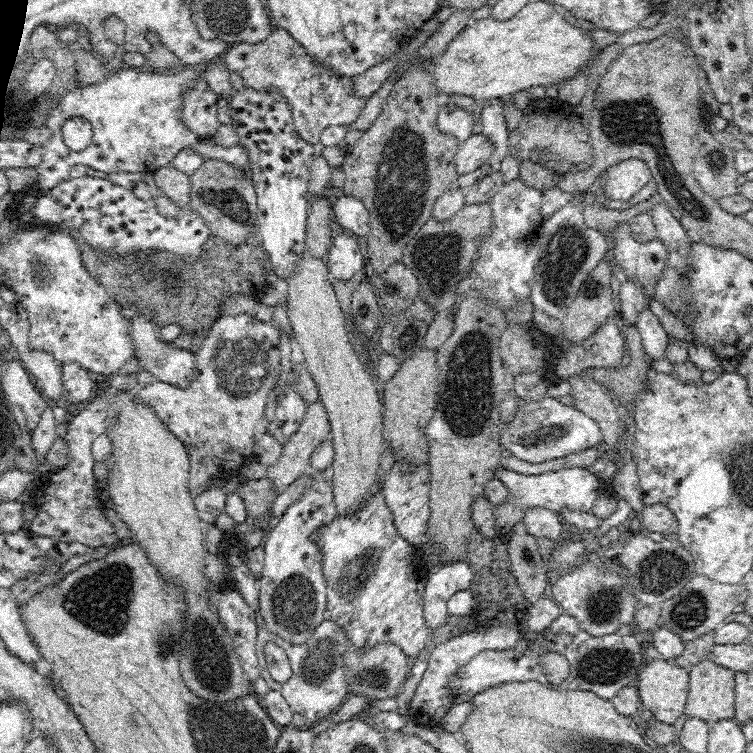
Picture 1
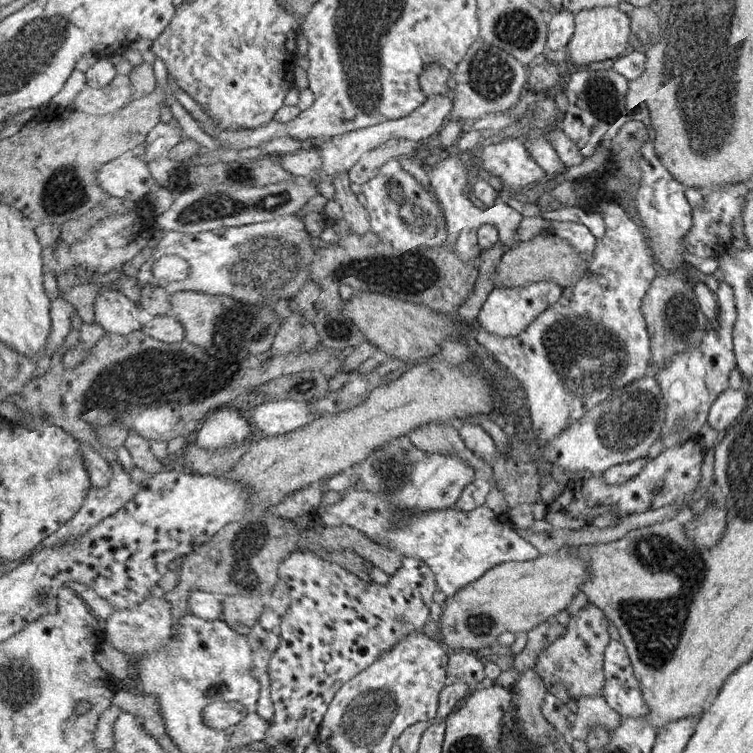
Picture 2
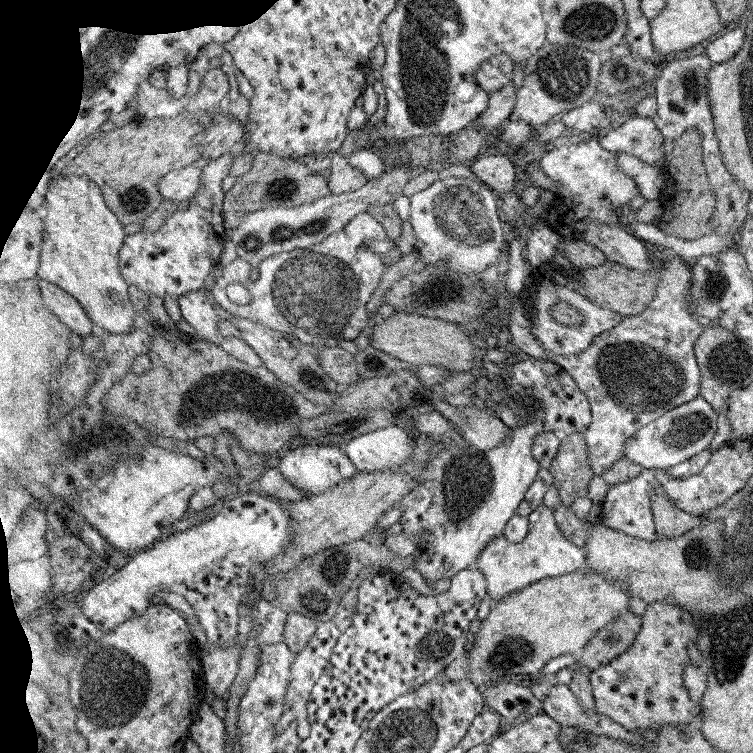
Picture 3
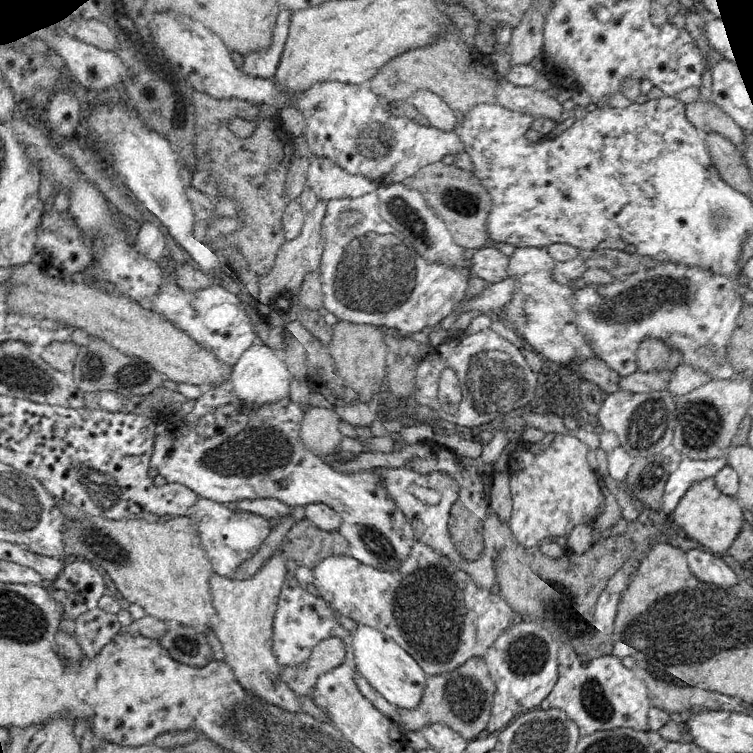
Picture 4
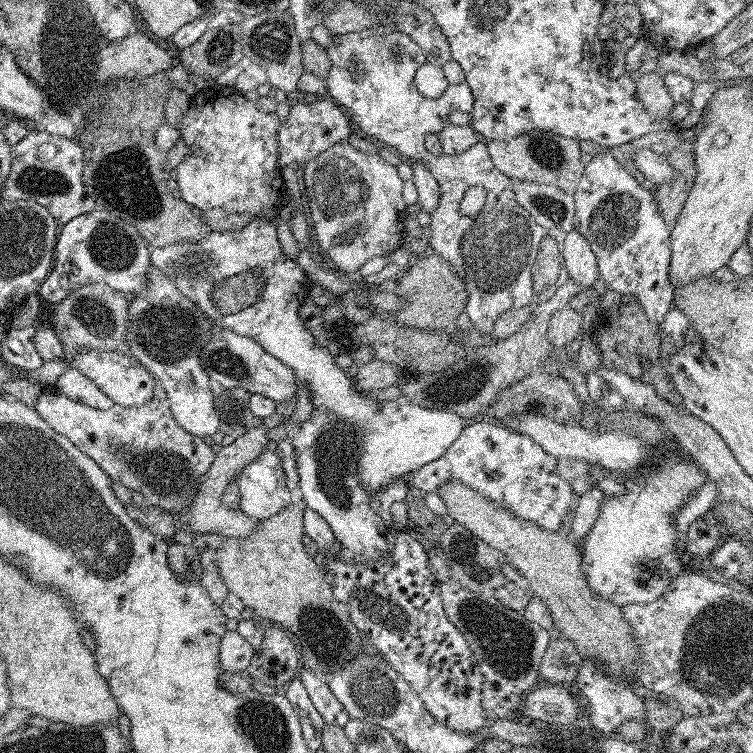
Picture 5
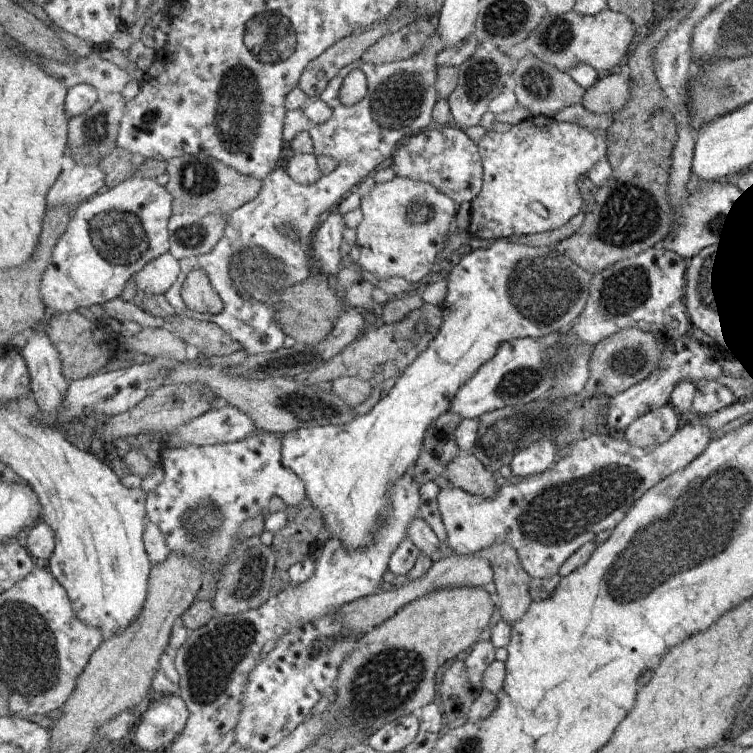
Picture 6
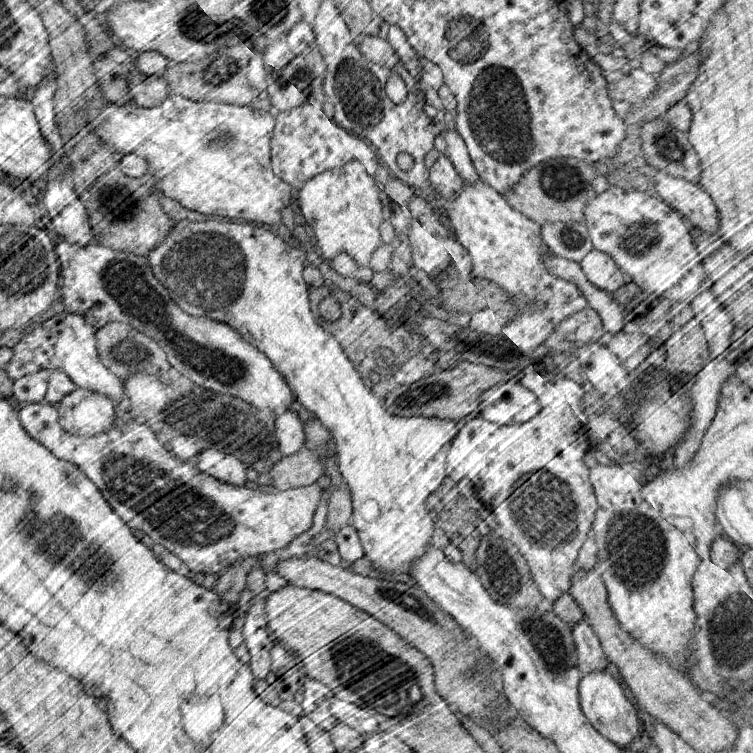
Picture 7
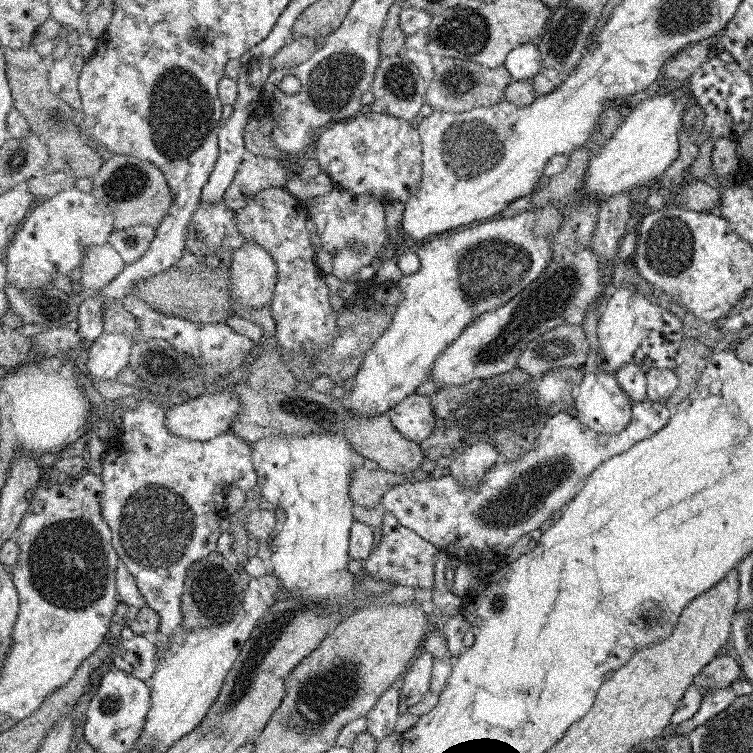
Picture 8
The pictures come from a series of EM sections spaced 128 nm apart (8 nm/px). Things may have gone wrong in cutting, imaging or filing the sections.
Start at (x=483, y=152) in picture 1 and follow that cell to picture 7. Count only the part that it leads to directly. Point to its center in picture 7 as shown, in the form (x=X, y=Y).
(x=596, y=268)

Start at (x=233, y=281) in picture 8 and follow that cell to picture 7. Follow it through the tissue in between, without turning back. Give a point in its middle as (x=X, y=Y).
(x=428, y=244)

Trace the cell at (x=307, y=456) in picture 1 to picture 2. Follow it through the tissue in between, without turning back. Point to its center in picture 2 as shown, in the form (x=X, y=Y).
(x=441, y=438)

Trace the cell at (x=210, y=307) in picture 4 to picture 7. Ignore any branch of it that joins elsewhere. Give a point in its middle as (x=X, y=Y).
(x=532, y=479)

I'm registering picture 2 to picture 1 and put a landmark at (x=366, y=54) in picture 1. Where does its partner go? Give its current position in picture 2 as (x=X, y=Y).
(x=47, y=456)

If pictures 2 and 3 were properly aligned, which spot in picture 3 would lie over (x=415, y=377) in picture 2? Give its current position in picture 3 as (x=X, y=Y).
(x=477, y=390)

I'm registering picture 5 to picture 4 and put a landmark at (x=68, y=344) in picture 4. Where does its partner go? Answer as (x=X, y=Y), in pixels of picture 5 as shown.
(x=515, y=588)

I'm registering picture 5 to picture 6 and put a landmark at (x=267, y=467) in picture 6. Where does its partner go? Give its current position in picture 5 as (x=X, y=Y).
(x=461, y=459)

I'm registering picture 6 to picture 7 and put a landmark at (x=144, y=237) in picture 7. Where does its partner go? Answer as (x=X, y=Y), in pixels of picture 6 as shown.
(x=604, y=252)

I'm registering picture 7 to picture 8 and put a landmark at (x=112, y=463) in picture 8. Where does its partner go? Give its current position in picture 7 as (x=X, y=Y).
(x=580, y=446)

